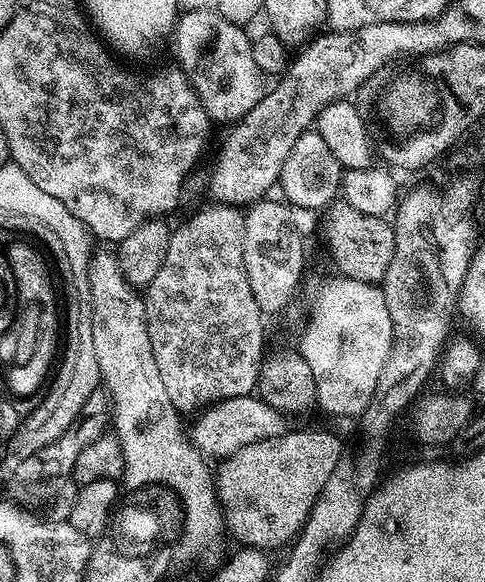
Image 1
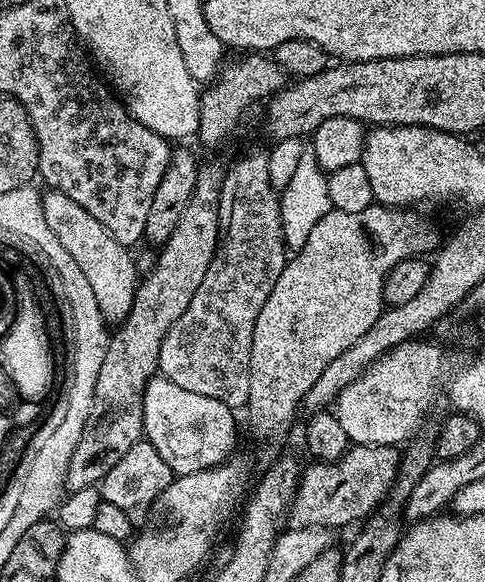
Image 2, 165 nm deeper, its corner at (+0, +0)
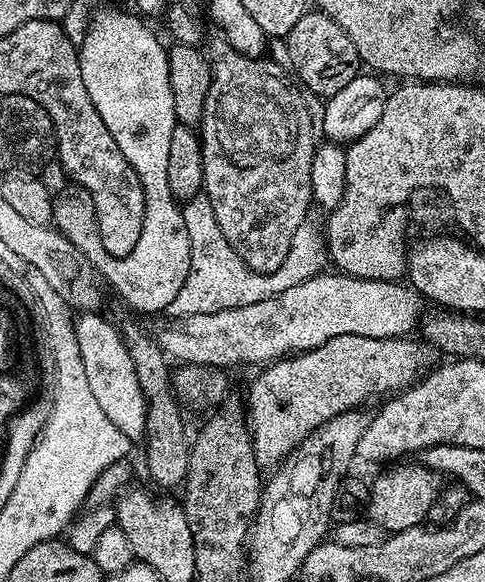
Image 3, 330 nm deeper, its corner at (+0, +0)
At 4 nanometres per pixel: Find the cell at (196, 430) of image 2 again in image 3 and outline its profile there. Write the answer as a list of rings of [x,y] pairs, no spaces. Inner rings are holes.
[[[99,311],[80,312],[75,317],[74,327],[78,354],[82,358],[82,370],[86,370],[86,378],[90,381],[90,390],[94,394],[98,406],[102,406],[106,418],[122,430],[128,439],[136,442],[145,435],[144,423],[148,417],[148,406],[144,392],[134,374],[134,362],[130,362],[130,354],[124,346],[121,333],[112,326]]]

